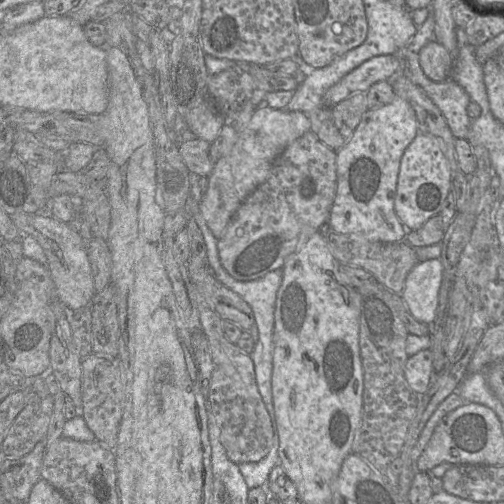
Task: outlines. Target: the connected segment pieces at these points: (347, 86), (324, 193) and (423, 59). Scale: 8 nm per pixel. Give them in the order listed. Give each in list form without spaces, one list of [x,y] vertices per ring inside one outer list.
[[[396,55],[372,57],[330,87],[323,96],[322,105],[332,107],[355,93],[366,93],[373,84],[388,80],[400,71],[401,62]]]
[[[310,130],[281,153],[267,181],[242,203],[218,240],[219,259],[229,275],[239,281],[250,281],[281,269],[287,256],[295,252],[323,225],[327,225],[336,196],[336,152],[323,144]]]
[[[436,40],[430,41],[422,47],[419,61],[424,74],[429,79],[441,82],[451,77],[453,57]]]

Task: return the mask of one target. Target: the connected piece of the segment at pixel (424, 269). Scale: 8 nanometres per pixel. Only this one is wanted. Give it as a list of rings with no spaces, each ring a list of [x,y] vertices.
[[[440,259],[418,262],[406,277],[400,296],[412,316],[431,325],[438,306],[443,265]]]

